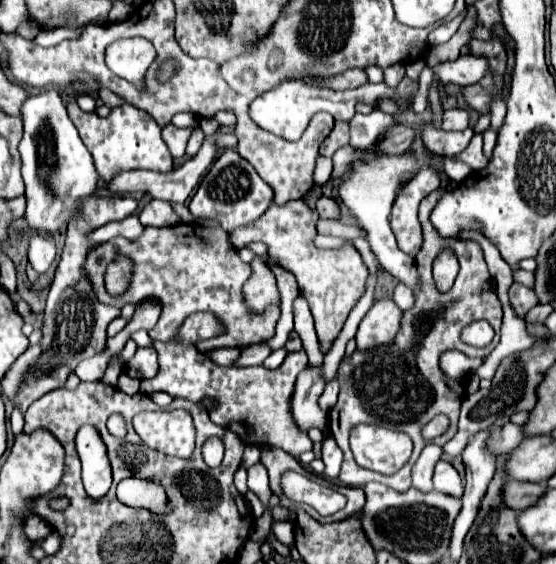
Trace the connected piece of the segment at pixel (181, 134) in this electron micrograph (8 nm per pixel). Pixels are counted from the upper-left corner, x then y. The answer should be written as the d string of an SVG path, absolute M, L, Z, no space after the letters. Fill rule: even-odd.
M168 124L168 126L162 128L164 142L168 144L168 148L170 148L170 152L172 152L174 158L184 156L182 148L186 148L186 142L188 142L192 130L194 130L194 126L190 126L190 128L174 128L172 124ZM176 148L180 148L180 150L176 150Z

